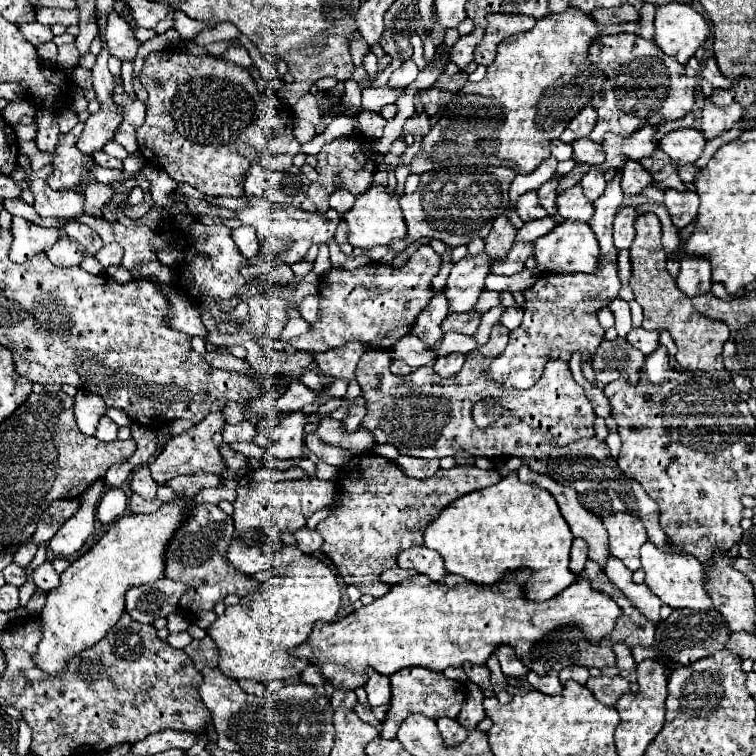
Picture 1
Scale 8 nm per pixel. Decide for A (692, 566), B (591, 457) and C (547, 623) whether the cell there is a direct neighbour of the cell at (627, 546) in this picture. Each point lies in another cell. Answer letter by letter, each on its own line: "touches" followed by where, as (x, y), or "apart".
A: touches (639, 554)
B: touches (632, 515)
C: apart

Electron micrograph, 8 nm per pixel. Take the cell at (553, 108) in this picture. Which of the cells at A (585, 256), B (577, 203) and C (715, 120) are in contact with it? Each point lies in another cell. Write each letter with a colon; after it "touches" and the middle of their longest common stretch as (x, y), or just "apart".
A: apart
B: apart
C: apart

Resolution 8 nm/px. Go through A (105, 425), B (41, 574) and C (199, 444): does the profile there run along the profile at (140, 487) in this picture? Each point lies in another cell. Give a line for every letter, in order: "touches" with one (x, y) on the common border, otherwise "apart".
A: apart
B: apart
C: touches (151, 475)

